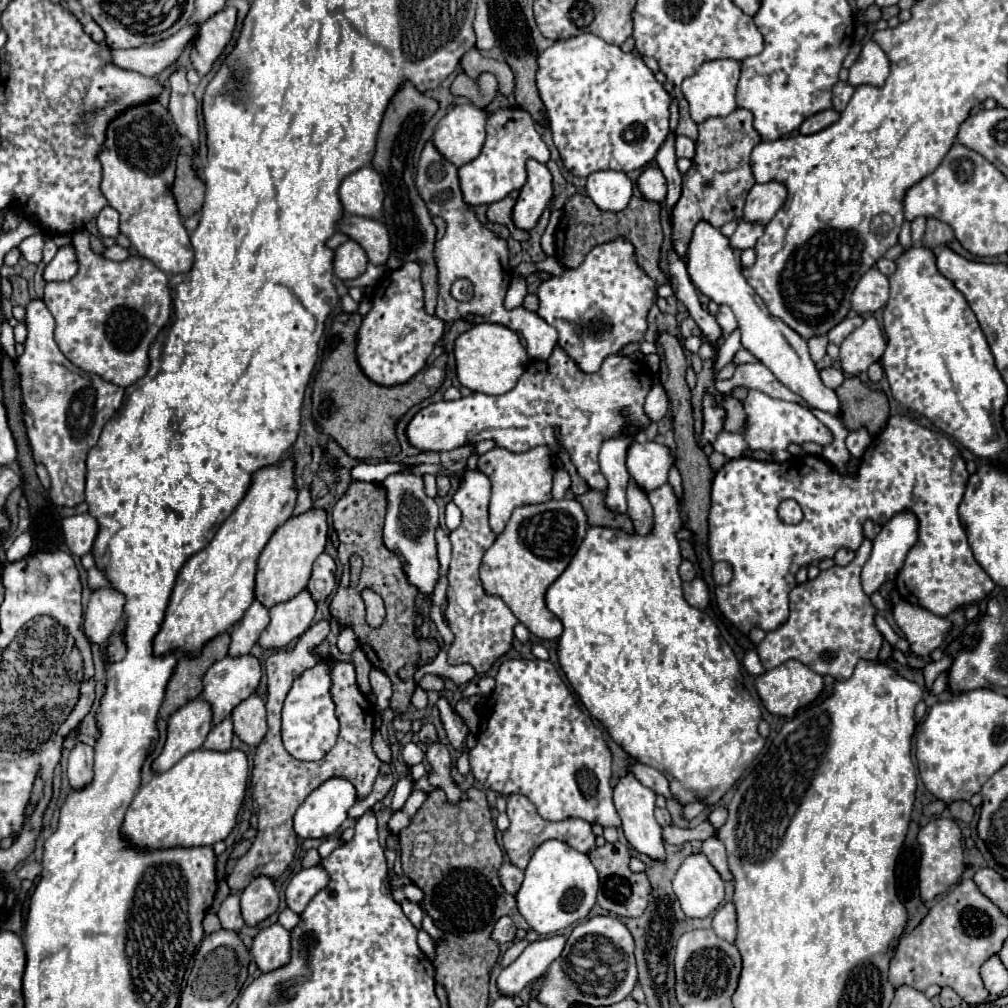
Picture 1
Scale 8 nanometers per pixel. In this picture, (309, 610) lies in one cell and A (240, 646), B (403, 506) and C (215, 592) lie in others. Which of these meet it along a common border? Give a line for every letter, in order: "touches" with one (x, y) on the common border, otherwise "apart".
A: touches (265, 626)
B: apart
C: apart

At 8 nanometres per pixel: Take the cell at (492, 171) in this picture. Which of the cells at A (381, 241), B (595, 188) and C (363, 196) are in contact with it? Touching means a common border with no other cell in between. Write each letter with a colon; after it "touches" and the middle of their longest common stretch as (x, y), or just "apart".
A: apart
B: apart
C: apart

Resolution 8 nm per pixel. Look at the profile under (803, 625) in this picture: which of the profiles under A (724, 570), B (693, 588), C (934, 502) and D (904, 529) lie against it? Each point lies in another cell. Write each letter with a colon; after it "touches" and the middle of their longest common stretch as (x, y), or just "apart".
A: apart
B: apart
C: touches (788, 612)
D: touches (861, 570)

